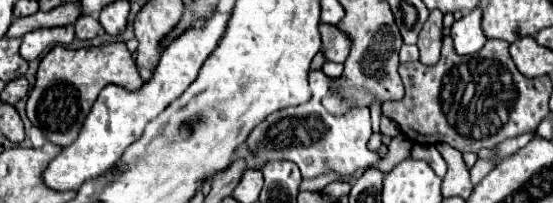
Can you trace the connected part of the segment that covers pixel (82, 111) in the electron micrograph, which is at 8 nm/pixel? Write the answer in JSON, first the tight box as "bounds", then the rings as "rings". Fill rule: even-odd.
{"bounds":[26,44,142,146],"rings":[[[108,44],[102,48],[70,50],[54,46],[40,62],[36,84],[26,102],[26,114],[30,122],[42,130],[44,138],[56,146],[66,146],[78,136],[84,118],[88,116],[96,96],[108,84],[118,84],[124,90],[138,90],[142,78],[134,64],[134,56],[124,44]]]}

